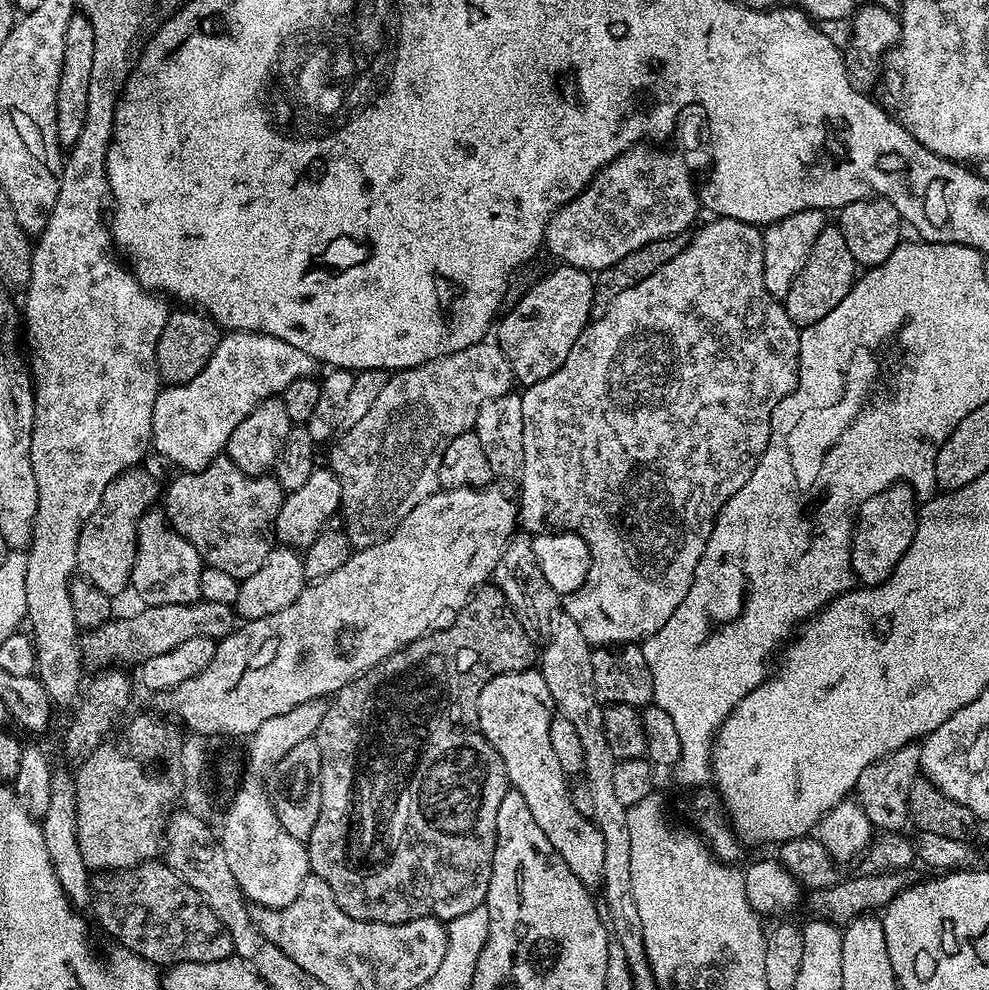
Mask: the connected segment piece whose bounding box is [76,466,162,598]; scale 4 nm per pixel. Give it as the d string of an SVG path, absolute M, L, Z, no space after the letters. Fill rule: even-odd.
M137 466L135 468L128 469L127 472L123 472L118 478L114 478L114 482L110 482L110 486L106 486L106 494L102 494L102 502L98 502L98 510L92 512L92 517L87 520L82 526L82 530L78 534L78 542L76 543L76 567L78 569L79 575L85 580L89 580L94 586L98 586L98 590L102 590L107 594L109 598L116 598L123 588L127 589L129 587L130 581L132 579L132 567L134 566L134 558L136 557L136 530L140 523L140 519L147 514L147 512L153 507L152 504L161 499L162 496L162 484L159 484L154 477L148 472L143 472L143 467Z

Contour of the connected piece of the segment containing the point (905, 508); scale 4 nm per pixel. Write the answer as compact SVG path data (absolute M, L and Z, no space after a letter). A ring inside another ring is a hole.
M901 482L874 494L874 498L860 505L854 520L852 573L861 585L886 582L886 578L892 576L894 566L898 566L902 554L906 554L916 533L918 499L916 500L915 495L917 493L912 485Z

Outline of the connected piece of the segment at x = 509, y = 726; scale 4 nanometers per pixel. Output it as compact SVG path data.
M530 667L525 672L503 672L495 676L486 687L480 691L476 707L476 722L480 733L488 739L490 746L500 755L506 766L508 783L515 791L526 798L526 806L530 806L530 814L534 814L534 822L542 829L542 834L550 838L550 846L558 850L562 862L574 870L574 878L578 878L585 888L595 889L602 881L602 861L606 854L606 846L602 842L599 828L589 817L578 814L572 801L570 780L562 766L558 766L558 758L554 758L554 749L550 747L550 722L554 715L554 705L550 690L546 690L546 678L535 668Z

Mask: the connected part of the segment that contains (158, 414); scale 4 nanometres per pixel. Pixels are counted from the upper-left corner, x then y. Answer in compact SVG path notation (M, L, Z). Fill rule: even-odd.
M229 331L227 334L221 335L218 346L214 350L214 354L210 358L210 362L206 362L206 366L202 370L202 374L198 374L194 378L190 378L190 382L185 384L174 384L171 386L161 387L160 393L156 396L154 402L154 414L152 415L152 443L151 447L156 448L169 460L172 464L177 464L177 469L186 472L201 472L210 461L216 459L227 449L230 434L234 434L234 426L238 426L238 422L242 422L242 418L246 418L246 414L250 414L250 410L254 410L263 400L271 400L279 397L286 390L286 386L290 386L290 382L294 382L298 378L306 378L307 376L315 377L317 375L318 361L310 358L310 354L306 354L302 350L298 350L294 346L290 346L290 342L282 342L282 338L274 338L268 336L264 332L234 332Z

